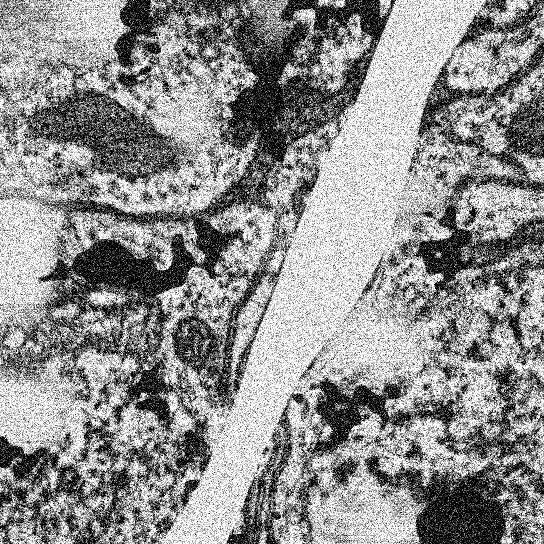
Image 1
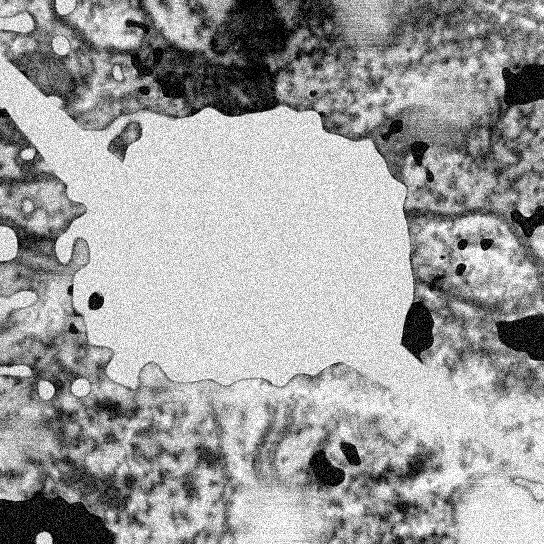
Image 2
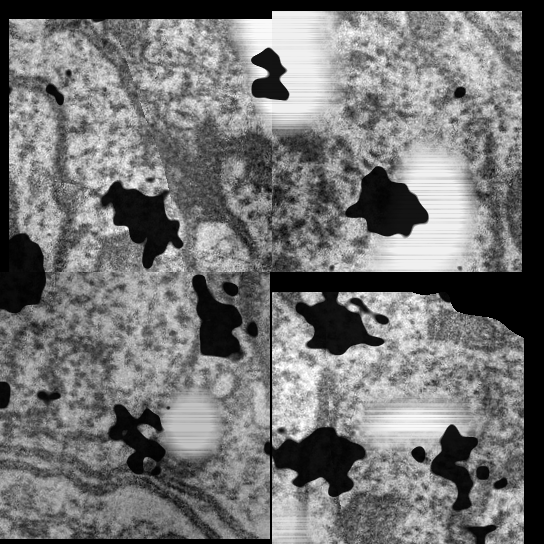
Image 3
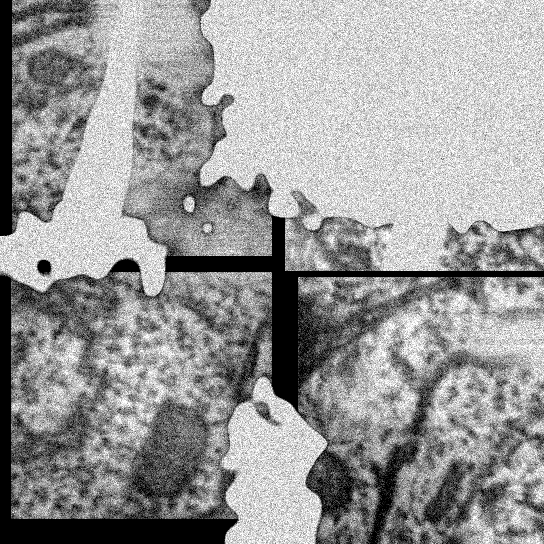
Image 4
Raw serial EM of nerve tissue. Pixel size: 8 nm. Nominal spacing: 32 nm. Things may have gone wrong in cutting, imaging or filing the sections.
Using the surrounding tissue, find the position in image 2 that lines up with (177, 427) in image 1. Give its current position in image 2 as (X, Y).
(336, 454)

